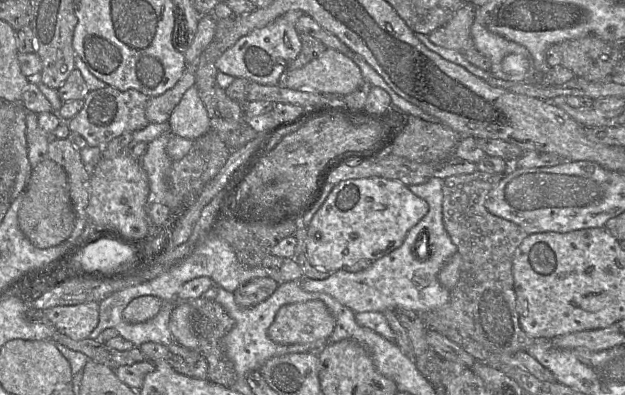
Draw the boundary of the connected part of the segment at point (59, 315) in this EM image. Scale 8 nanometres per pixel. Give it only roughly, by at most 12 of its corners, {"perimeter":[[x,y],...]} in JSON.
{"perimeter":[[99,303],[48,308],[54,326],[75,340],[89,338]]}

